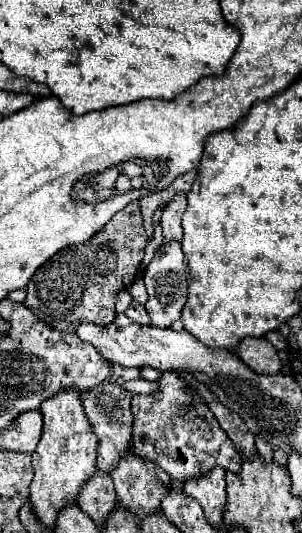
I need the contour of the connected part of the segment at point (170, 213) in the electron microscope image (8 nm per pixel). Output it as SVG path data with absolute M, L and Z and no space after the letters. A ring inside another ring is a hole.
M178 192L178 196L174 196L164 212L162 212L162 230L164 230L164 242L168 240L182 240L182 214L186 210L186 194Z

